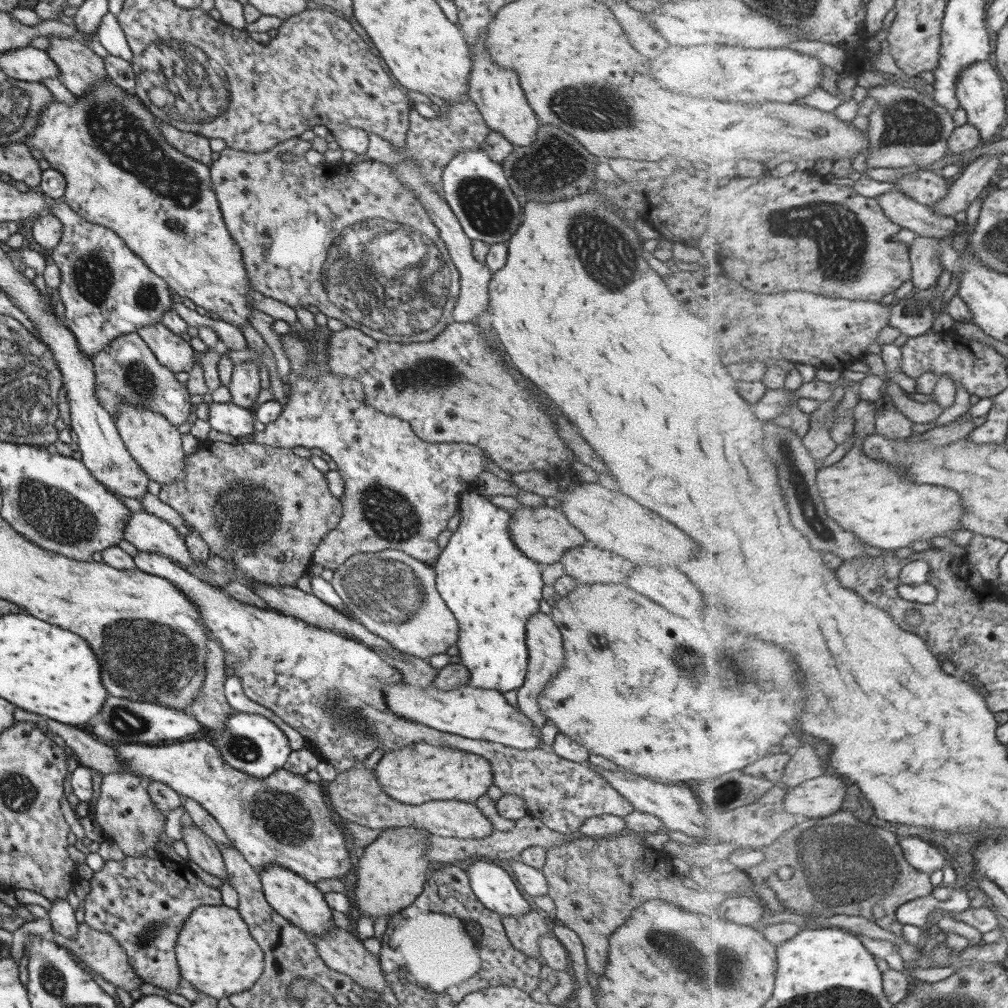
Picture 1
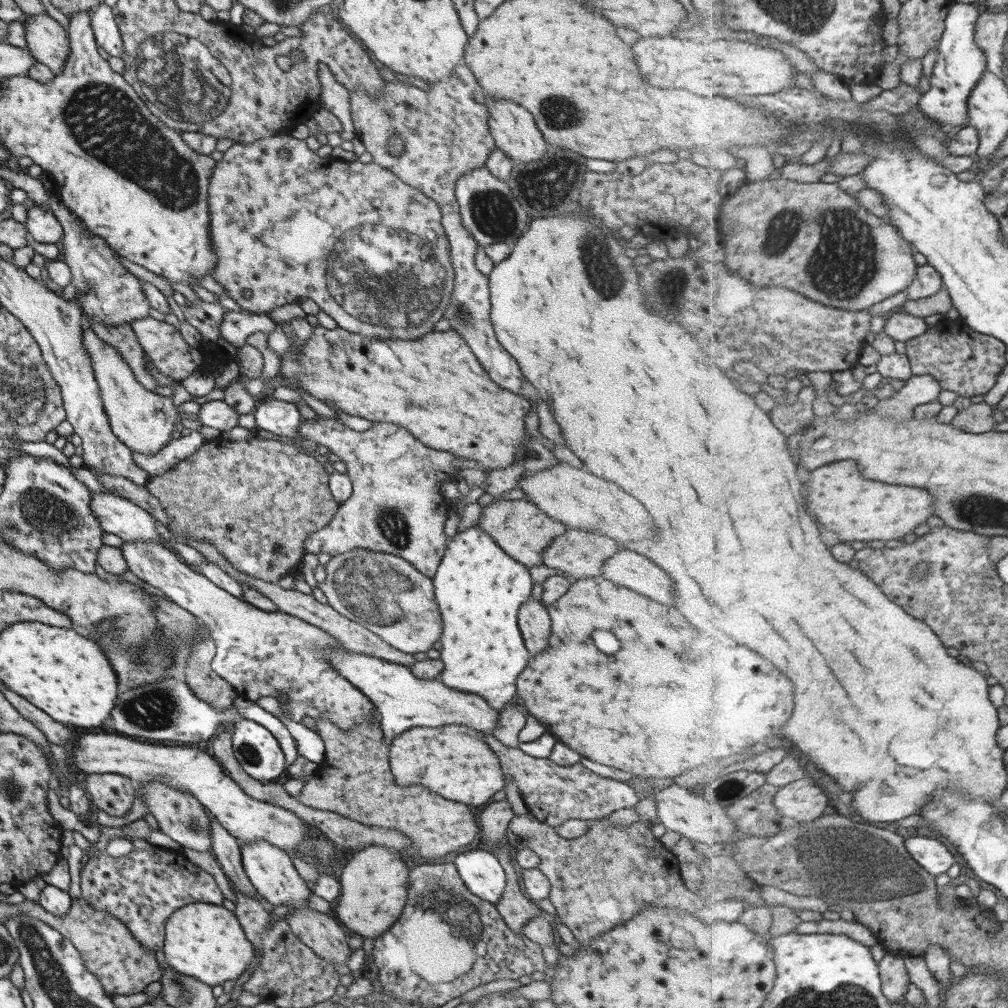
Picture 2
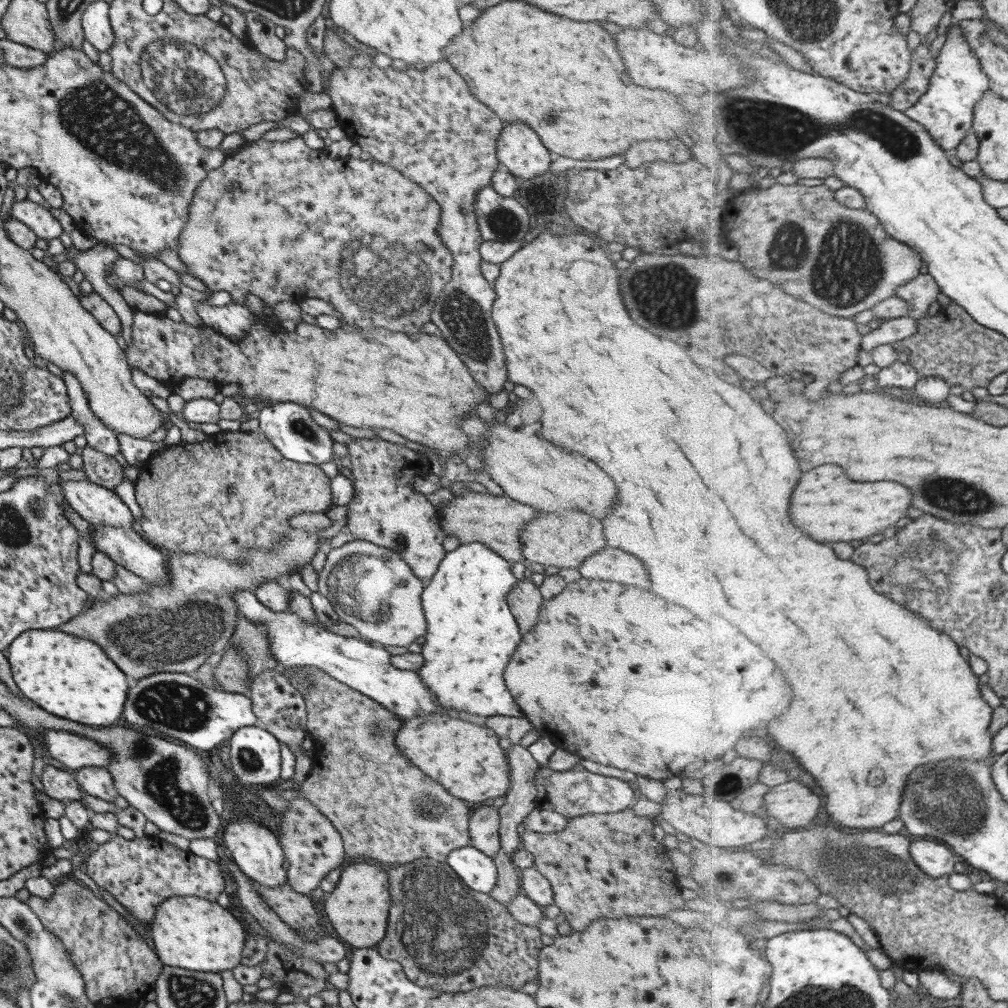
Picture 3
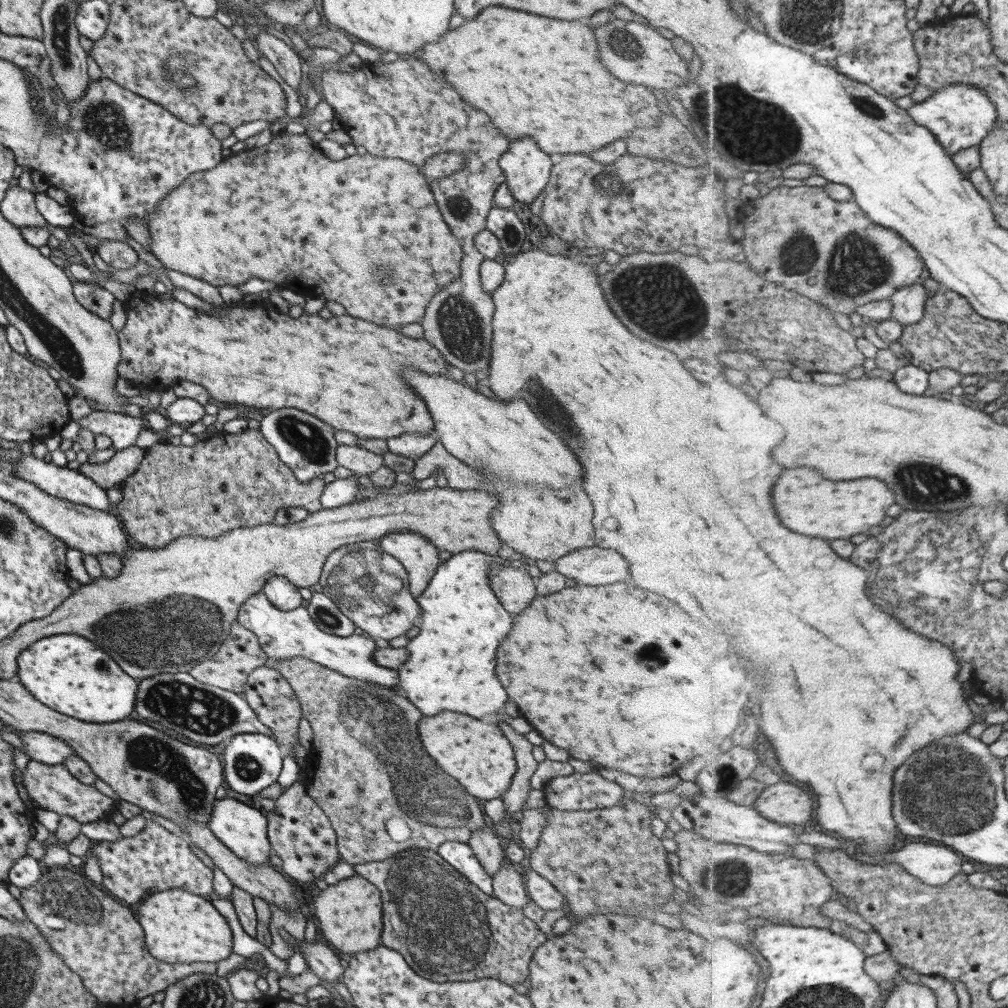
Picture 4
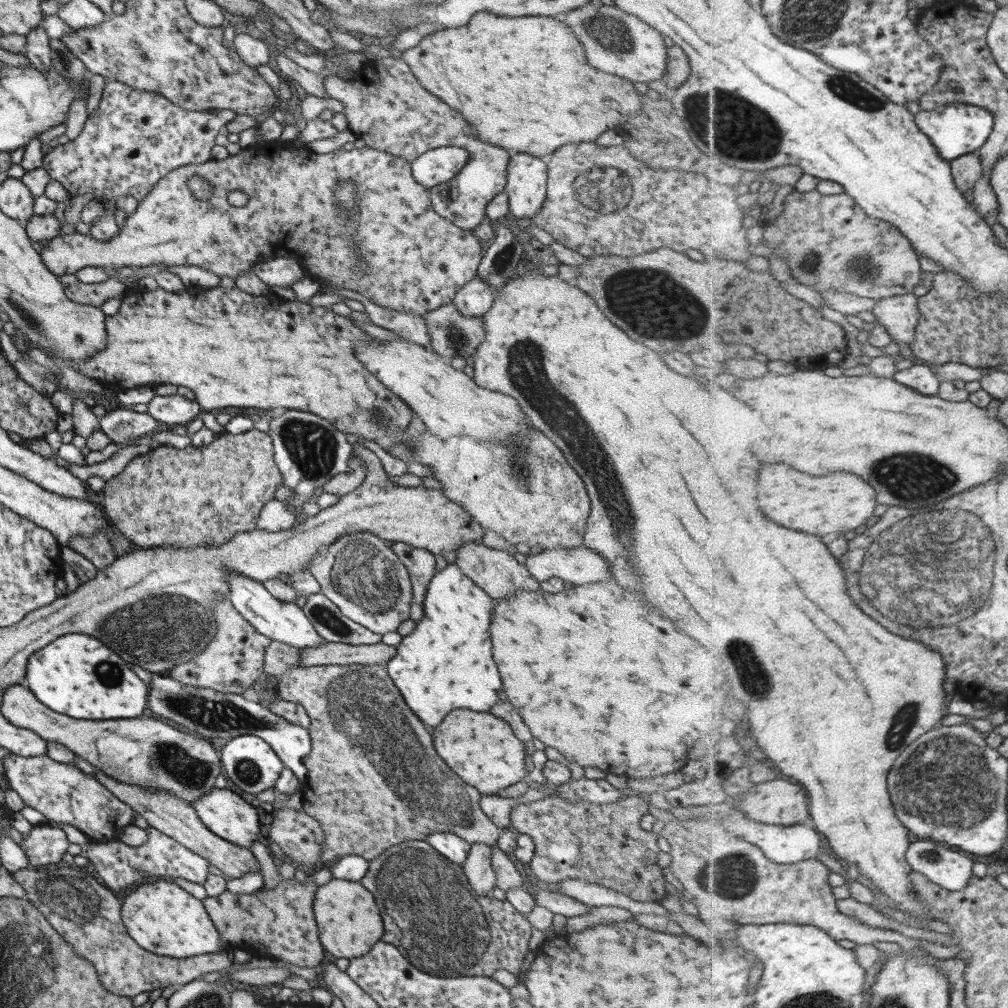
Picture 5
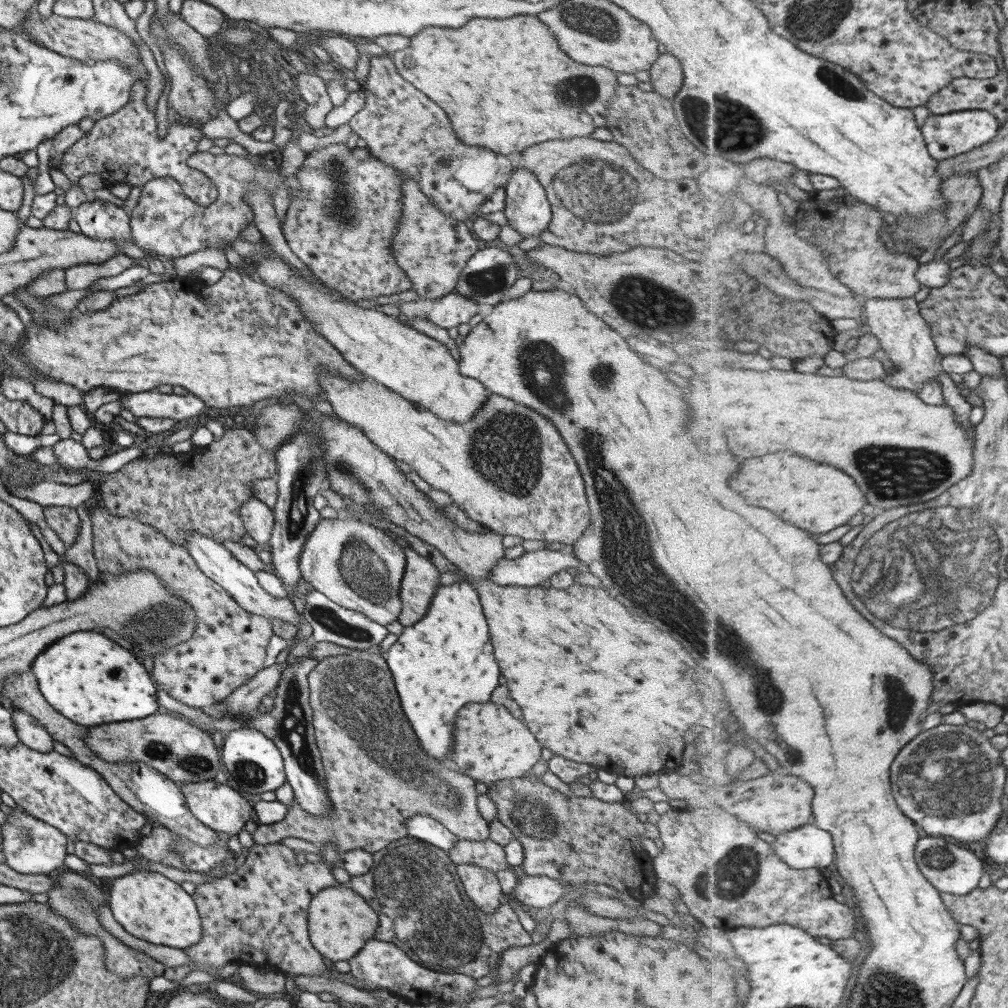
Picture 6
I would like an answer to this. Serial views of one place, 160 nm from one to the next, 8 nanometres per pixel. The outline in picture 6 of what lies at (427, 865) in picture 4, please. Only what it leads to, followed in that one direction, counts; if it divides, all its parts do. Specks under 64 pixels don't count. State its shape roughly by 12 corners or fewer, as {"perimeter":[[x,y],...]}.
{"perimeter":[[412,837],[348,887],[374,938],[472,979],[531,944],[509,904],[480,911],[446,851]]}

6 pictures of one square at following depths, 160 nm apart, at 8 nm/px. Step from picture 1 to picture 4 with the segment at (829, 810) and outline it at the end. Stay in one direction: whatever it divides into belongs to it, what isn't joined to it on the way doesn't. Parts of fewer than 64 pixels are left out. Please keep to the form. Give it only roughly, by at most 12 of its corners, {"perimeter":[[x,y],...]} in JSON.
{"perimeter":[[795,783],[764,787],[753,802],[764,817],[801,825],[813,796]]}

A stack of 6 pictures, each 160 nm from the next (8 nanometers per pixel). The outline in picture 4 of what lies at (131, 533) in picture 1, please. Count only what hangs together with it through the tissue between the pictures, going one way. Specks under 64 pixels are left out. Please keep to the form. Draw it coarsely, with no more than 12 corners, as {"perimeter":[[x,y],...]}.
{"perimeter":[[21,455],[12,471],[43,492],[113,512],[105,490],[48,459]]}

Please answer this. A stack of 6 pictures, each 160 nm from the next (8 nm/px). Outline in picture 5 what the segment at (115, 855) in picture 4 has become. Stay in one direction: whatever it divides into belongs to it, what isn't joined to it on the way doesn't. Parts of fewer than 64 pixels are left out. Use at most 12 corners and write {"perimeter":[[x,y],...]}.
{"perimeter":[[151,826],[139,846],[88,841],[82,855],[116,893],[155,879],[201,885],[209,863]]}

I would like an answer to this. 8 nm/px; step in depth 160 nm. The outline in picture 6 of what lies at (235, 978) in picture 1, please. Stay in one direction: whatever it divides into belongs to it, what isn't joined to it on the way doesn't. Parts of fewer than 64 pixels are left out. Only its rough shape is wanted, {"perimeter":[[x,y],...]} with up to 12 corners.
{"perimeter":[[157,872],[106,881],[113,918],[149,944],[201,940],[192,896]]}

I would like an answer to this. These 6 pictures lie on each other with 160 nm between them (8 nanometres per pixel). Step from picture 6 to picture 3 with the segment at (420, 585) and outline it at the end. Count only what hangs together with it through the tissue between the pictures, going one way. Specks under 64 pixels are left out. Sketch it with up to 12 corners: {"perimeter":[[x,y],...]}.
{"perimeter":[[344,445],[344,525],[427,585],[445,554],[437,508],[410,487],[423,449]]}

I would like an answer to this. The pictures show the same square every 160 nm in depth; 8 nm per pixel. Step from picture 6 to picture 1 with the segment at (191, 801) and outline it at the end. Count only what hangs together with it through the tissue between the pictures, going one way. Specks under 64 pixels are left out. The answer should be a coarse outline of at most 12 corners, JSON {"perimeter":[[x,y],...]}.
{"perimeter":[[278,864],[258,870],[267,904],[306,935],[334,926],[324,894]]}

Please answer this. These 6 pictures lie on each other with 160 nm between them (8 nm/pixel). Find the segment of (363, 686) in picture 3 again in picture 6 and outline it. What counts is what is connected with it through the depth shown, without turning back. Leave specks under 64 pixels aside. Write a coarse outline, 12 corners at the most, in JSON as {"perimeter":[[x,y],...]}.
{"perimeter":[[186,532],[198,570],[243,611],[299,627],[292,602],[267,595],[221,543]]}

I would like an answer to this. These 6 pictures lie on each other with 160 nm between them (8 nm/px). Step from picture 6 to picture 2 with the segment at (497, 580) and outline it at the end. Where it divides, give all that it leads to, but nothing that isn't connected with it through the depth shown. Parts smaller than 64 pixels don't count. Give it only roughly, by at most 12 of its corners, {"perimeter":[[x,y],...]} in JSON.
{"perimeter":[[620,548],[601,576],[659,603],[671,580],[644,555]]}

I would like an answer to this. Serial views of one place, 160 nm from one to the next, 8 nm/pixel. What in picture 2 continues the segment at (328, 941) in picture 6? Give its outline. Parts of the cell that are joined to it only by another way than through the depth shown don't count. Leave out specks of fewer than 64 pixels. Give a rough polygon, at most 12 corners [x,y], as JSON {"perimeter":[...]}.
{"perimeter":[[383,845],[353,851],[333,917],[382,935],[406,904],[405,857]]}

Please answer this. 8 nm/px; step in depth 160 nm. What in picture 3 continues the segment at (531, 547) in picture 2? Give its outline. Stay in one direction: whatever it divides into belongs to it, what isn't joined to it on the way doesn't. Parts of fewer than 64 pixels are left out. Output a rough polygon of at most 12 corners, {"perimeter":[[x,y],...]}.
{"perimeter":[[471,490],[437,510],[459,545],[524,563],[520,532],[536,509]]}

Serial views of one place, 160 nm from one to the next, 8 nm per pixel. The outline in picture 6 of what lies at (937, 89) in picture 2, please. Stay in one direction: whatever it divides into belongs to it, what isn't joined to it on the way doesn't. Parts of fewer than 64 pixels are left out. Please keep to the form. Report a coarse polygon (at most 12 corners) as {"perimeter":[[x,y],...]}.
{"perimeter":[[991,112],[933,115],[921,127],[941,161],[991,143],[1002,125]]}

